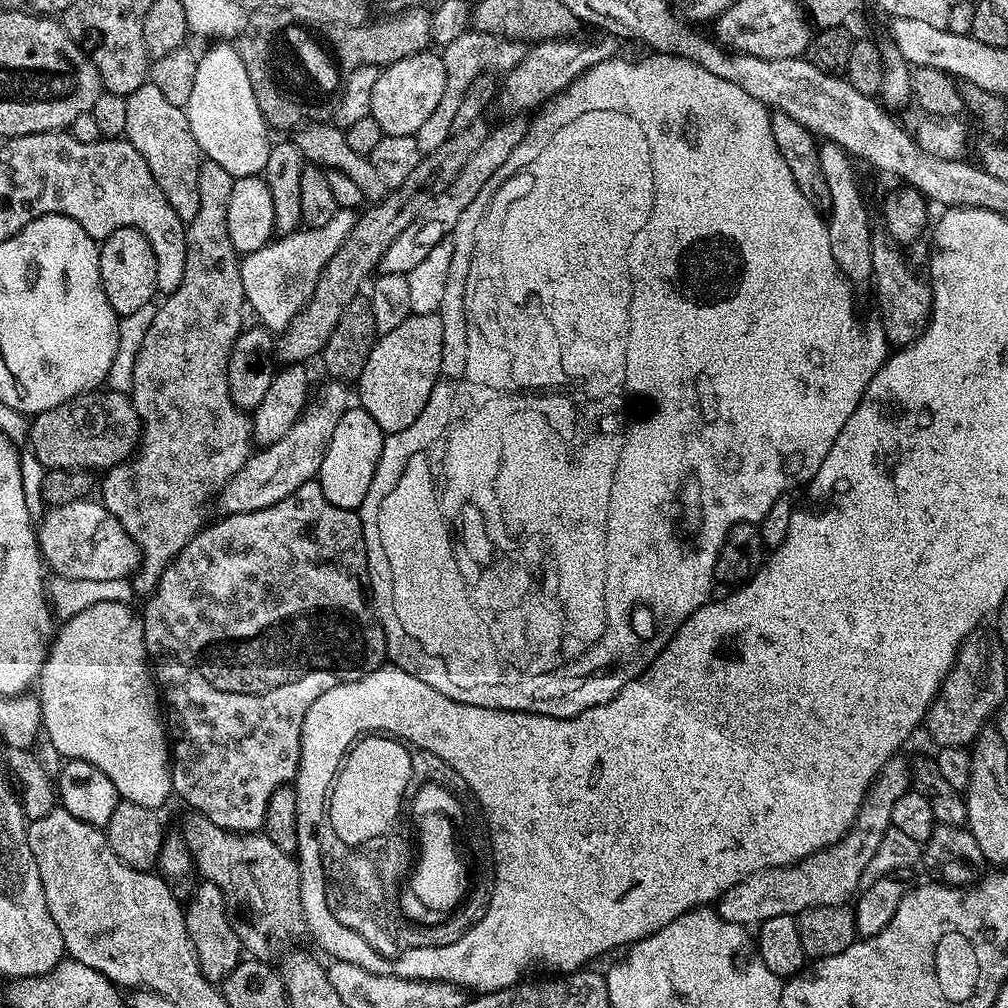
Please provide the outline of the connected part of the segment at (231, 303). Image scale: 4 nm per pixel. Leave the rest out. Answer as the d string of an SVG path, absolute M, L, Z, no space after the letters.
M211 158L205 159L200 165L198 214L194 214L194 218L187 221L186 224L188 234L186 238L186 274L182 274L182 286L178 286L178 290L174 290L174 294L164 296L161 299L162 302L159 301L154 314L154 322L150 322L150 330L146 330L146 338L142 338L142 350L138 350L138 358L134 358L134 382L132 383L130 397L140 419L139 447L134 455L125 460L119 467L109 468L105 471L102 476L104 485L101 488L99 485L98 488L98 492L104 495L102 497L104 507L110 510L110 514L114 514L114 518L118 518L118 522L124 527L126 534L130 534L130 538L134 538L134 542L140 547L140 567L131 577L131 581L133 593L137 597L141 596L141 598L147 598L155 592L160 581L160 575L168 569L172 559L196 537L201 528L205 527L206 521L209 519L209 517L207 518L208 503L211 500L213 503L217 499L218 493L228 485L230 478L234 478L234 474L238 474L238 470L242 470L242 466L254 452L252 417L245 409L238 407L234 398L230 398L228 393L230 350L237 338L240 337L246 324L246 321L244 321L246 301L242 290L242 274L240 273L241 257L234 250L234 242L230 242L230 229L226 227L226 209L230 206L230 190L232 189L233 179L229 172L222 170L222 166L218 166L218 162L214 162Z

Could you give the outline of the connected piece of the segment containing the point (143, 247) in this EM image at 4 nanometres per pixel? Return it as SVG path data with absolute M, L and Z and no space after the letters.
M119 228L110 233L99 245L100 277L106 298L116 315L123 318L134 314L141 306L153 303L157 295L156 259L150 242L137 228Z

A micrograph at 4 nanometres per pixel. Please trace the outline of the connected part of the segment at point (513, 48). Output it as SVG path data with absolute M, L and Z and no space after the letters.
M469 30L454 38L454 42L443 45L442 55L446 66L446 90L442 90L442 99L431 112L430 118L426 118L426 122L422 122L422 126L418 126L416 131L418 150L422 154L438 150L438 146L442 146L442 142L446 142L446 138L452 135L454 114L458 114L462 98L466 98L473 82L487 73L484 72L487 68L496 67L500 74L507 74L518 66L522 55L522 44L519 40L506 40L502 36L489 36L486 32Z

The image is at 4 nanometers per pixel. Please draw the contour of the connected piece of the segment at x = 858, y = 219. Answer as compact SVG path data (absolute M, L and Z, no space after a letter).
M824 140L818 147L818 162L822 164L822 175L826 177L826 186L830 186L830 206L826 213L830 234L830 254L834 254L834 262L838 262L838 266L849 281L871 281L874 233L868 226L868 208L864 205L860 186L856 182L856 174L852 170L853 157L832 140Z

